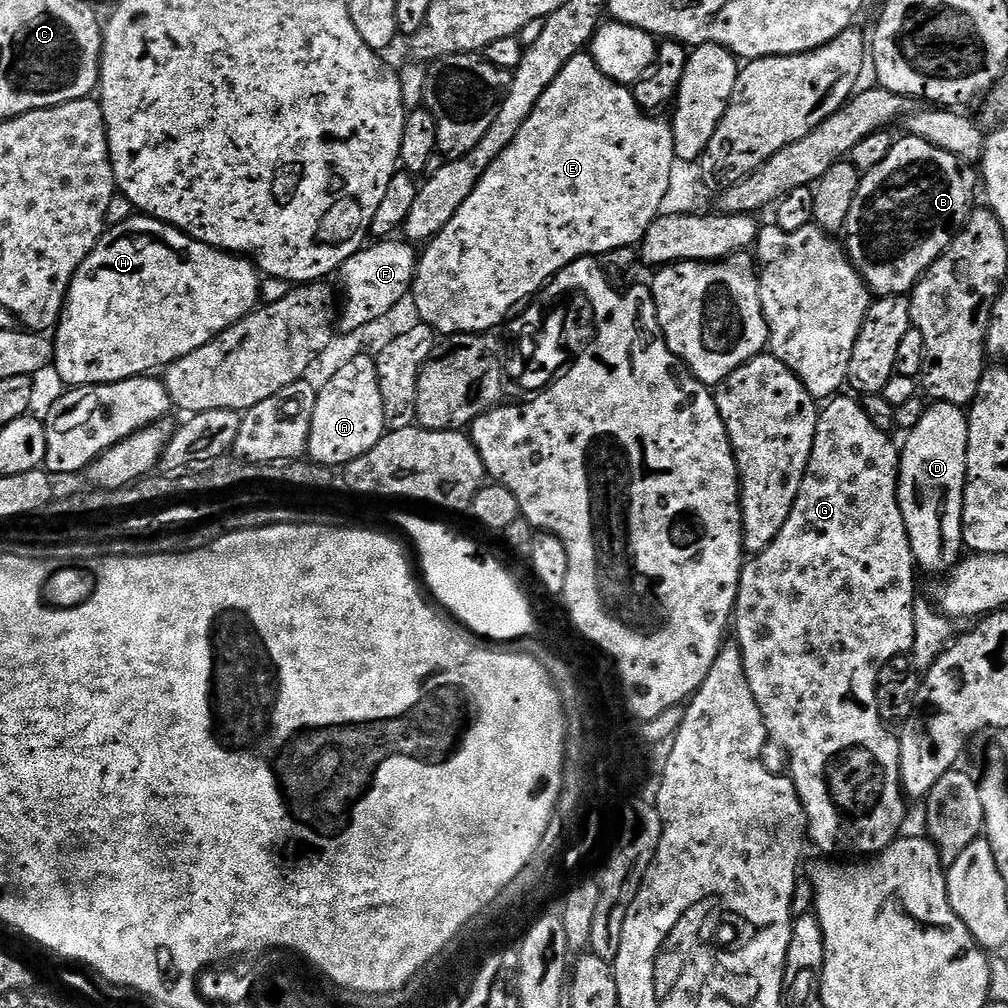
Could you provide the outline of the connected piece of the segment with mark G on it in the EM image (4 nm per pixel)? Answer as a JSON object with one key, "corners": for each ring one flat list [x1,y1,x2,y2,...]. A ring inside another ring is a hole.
{"corners":[[837,394,819,409,816,417,816,433,814,446,810,450,810,462,806,466,806,474,802,478,802,486,798,486,798,498,794,498,794,510,790,510,790,518,786,518,786,526,778,530,778,538,766,546,766,550,755,553,745,563,740,572,740,585,734,613,734,640,742,650,742,662,746,670,746,682,750,682,750,690,758,702,764,715,764,725,768,727,769,737,784,747,788,755,787,775,791,776,798,790,798,798,802,802,807,815,809,841,826,856,834,854,854,854,853,856,876,855,895,841,903,831,908,806,904,794,904,786,900,775,900,741,897,733,879,716,876,683,879,671,891,659,911,653,915,642,915,610,916,572,918,565,912,557,910,538,906,530,906,522,900,509,900,453,901,449,892,445,892,436,878,430,874,422,870,422,870,414,866,414,863,403,851,395]]}

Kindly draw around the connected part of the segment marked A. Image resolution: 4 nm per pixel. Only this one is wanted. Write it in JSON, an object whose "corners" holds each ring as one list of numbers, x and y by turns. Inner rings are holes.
{"corners":[[362,355,342,366,316,393,314,418,310,422,307,459,314,464,343,466,362,458,385,434,378,370,371,355]]}

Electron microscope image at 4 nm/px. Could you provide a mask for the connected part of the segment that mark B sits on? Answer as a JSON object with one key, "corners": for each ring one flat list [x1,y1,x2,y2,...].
{"corners":[[904,134,901,135,901,137,901,140,899,137,899,139,893,143,890,154,886,154,886,159,880,165,874,166,874,170,870,170,861,175,858,194,854,194,854,206,850,206,850,218,846,222,843,231,844,237,842,243,848,253,848,259,851,260,865,284,868,285,869,289,871,289,877,297,908,296,912,289,916,287,916,283,924,277,924,271,948,249,952,237,963,228,964,223,967,222,974,208,974,203,972,204,972,176,970,173,964,172,965,165,958,157,917,136]]}

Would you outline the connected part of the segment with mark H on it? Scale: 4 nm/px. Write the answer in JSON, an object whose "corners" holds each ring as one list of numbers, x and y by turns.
{"corners":[[134,214,126,222,111,225,102,233,92,253,85,258,82,266,78,266,68,291,68,300,64,303,64,313,60,315,60,322,54,329,54,369,56,368,57,374,68,383,68,386,113,384,163,370,178,358,186,358,186,354,194,354,198,346,206,346,206,342,210,342,218,334,222,334,227,328,237,324,244,316,249,316,261,303,261,279,261,273,251,259,224,252,220,248,212,248,202,240,187,236,173,224,164,224,160,220,155,220,153,216]]}

